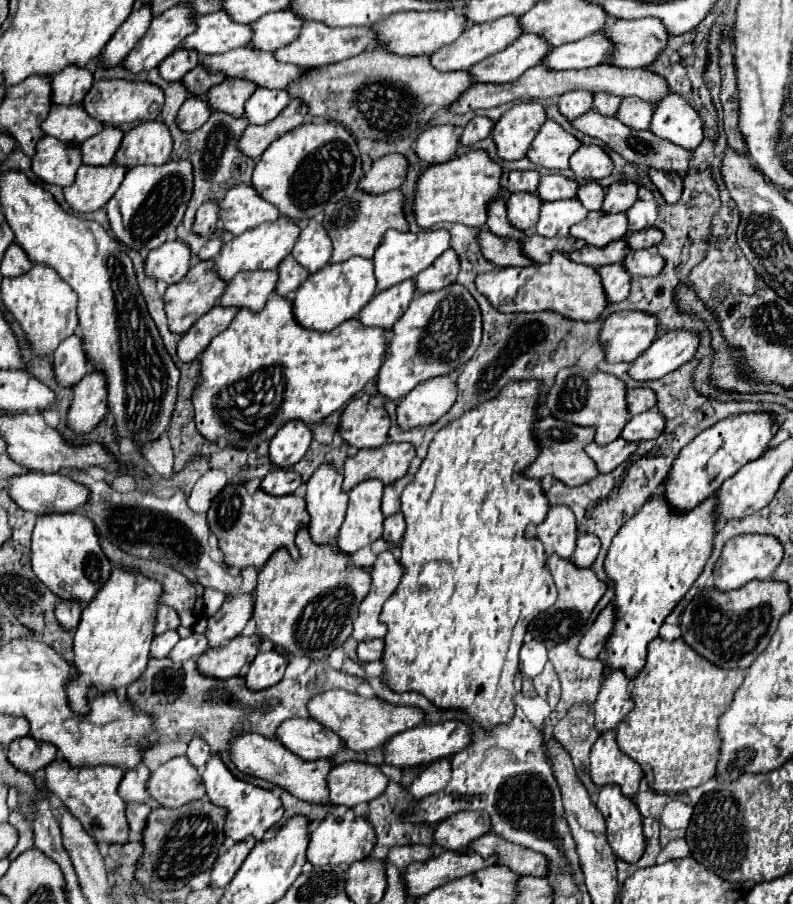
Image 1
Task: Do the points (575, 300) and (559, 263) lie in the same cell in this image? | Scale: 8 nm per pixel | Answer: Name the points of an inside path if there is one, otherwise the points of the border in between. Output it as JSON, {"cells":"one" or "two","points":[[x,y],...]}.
{"cells":"one","points":[[560,279]]}

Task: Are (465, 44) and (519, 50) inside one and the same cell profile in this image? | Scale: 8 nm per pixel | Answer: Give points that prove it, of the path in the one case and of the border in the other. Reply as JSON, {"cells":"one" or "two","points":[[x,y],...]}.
{"cells":"two","points":[[467,71],[472,68],[472,65],[476,65],[476,63],[483,61],[486,57],[500,52],[514,41],[517,41],[523,32]]}

